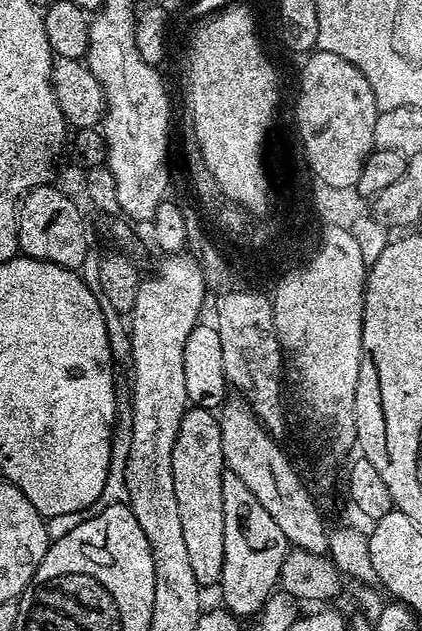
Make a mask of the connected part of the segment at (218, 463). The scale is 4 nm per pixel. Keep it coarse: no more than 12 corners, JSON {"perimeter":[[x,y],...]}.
{"perimeter":[[191,406],[173,444],[173,492],[200,587],[225,562],[218,417]]}

